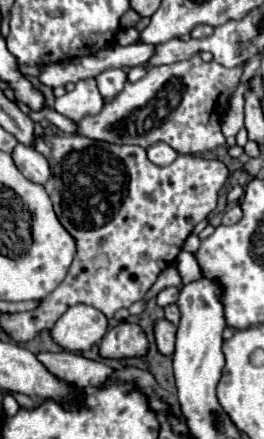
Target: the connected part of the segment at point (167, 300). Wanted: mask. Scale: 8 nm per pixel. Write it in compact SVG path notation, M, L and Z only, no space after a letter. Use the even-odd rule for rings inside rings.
M165 288L157 294L157 306L165 308L169 304L175 304L177 298L179 298L179 288Z

